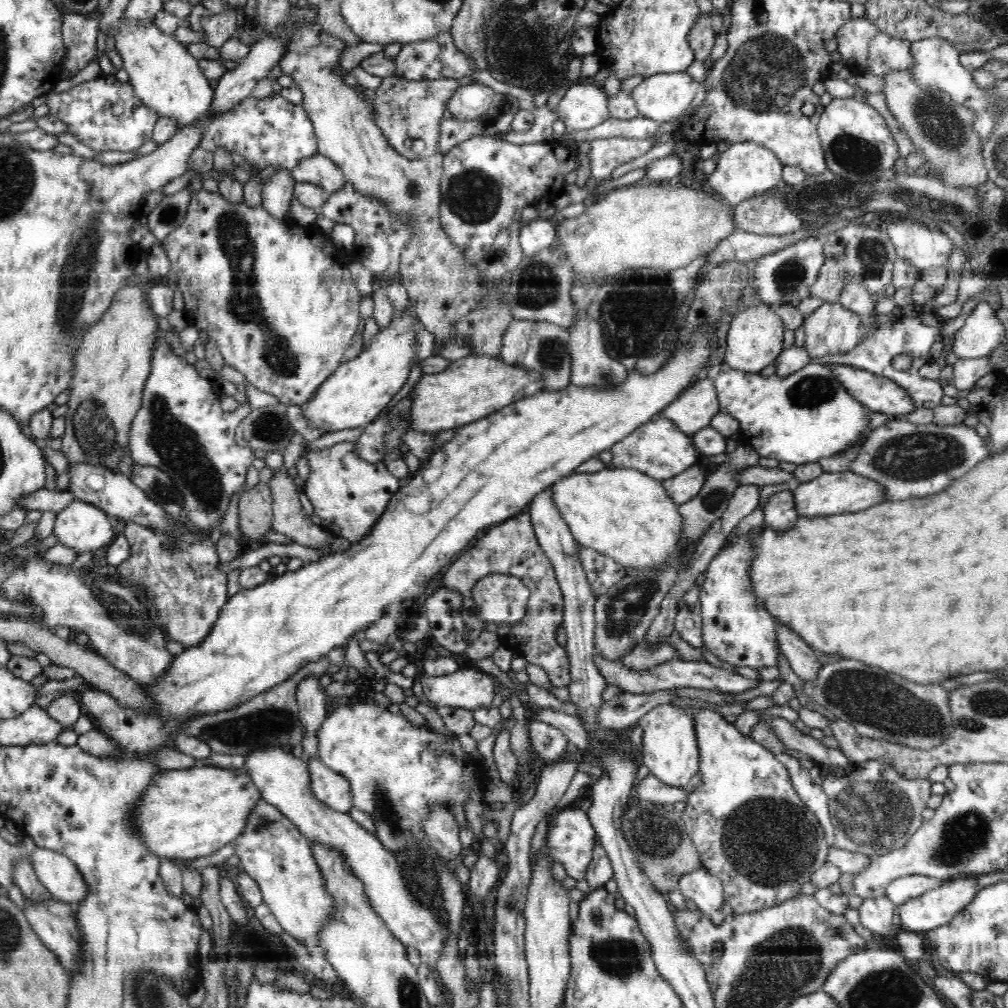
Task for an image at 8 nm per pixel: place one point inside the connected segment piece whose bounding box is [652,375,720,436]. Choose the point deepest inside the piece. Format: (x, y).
(692, 410)

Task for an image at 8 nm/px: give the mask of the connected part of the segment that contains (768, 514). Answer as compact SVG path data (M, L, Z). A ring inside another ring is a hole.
M792 489L773 494L763 507L765 520L763 526L785 531L794 526L798 513L794 504Z

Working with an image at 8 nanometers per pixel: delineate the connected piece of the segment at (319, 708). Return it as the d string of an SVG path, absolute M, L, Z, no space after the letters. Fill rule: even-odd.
M318 676L308 677L300 682L295 698L305 730L305 737L300 744L304 750L303 756L305 759L312 759L318 757L317 732L326 720L328 708L326 708L327 694Z

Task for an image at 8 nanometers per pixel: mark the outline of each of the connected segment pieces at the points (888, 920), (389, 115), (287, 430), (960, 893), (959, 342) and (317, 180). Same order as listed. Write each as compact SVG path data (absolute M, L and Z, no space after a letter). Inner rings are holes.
M886 895L864 900L859 907L859 922L872 931L881 942L889 943L895 932L892 924L894 910L895 905Z
M348 74L347 83L349 83L350 87L357 87L357 89L362 89L367 95L370 95L370 99L372 99L372 103L374 103L374 121L376 121L378 127L382 129L382 133L384 133L384 136L386 136L386 139L389 141L389 146L392 146L395 152L398 152L401 156L408 158L410 161L432 157L434 154L440 153L442 114L444 114L444 110L447 108L447 102L454 92L456 92L456 89L460 87L458 79L408 80L393 74L392 76L382 78L380 86L373 92L369 92L358 86L356 80ZM407 139L422 140L425 148L406 148Z
M281 404L251 409L235 430L236 444L250 448L257 458L264 459L266 452L283 453L295 433L284 410Z
M970 876L944 881L938 888L933 888L922 896L908 900L906 904L898 906L898 914L901 918L900 928L906 931L925 933L926 931L941 927L949 923L962 909L966 908L974 896L980 890Z
M978 303L965 320L964 326L956 332L952 351L958 359L980 358L990 354L1006 340L1005 328L1002 321L996 316L995 310L987 303Z
M314 154L291 172L297 183L312 183L332 194L346 186L343 171L330 159L322 154Z

